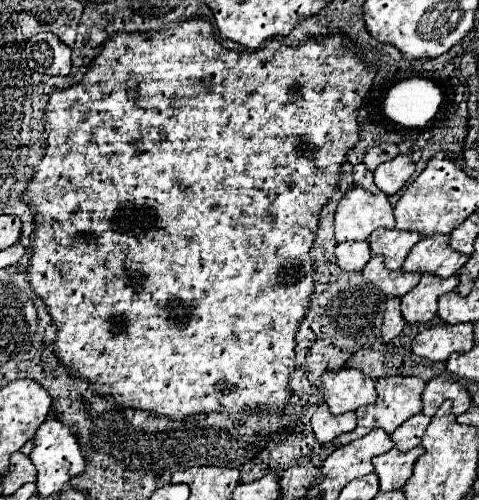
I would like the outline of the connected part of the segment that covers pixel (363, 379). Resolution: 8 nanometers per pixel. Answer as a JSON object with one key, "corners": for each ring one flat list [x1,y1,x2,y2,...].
{"corners":[[349,368,323,374,323,392,325,404,333,414,357,410,377,400,375,382,363,372]]}

